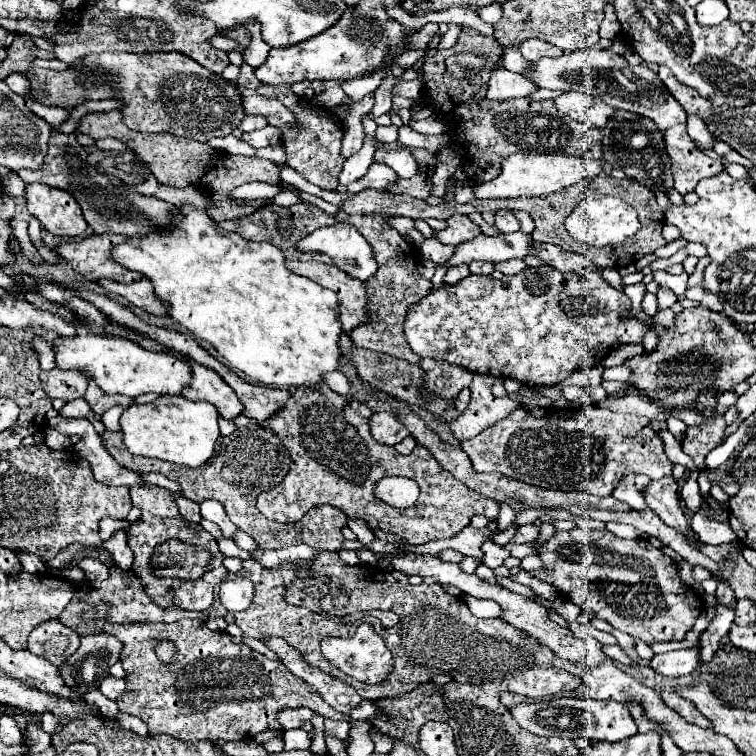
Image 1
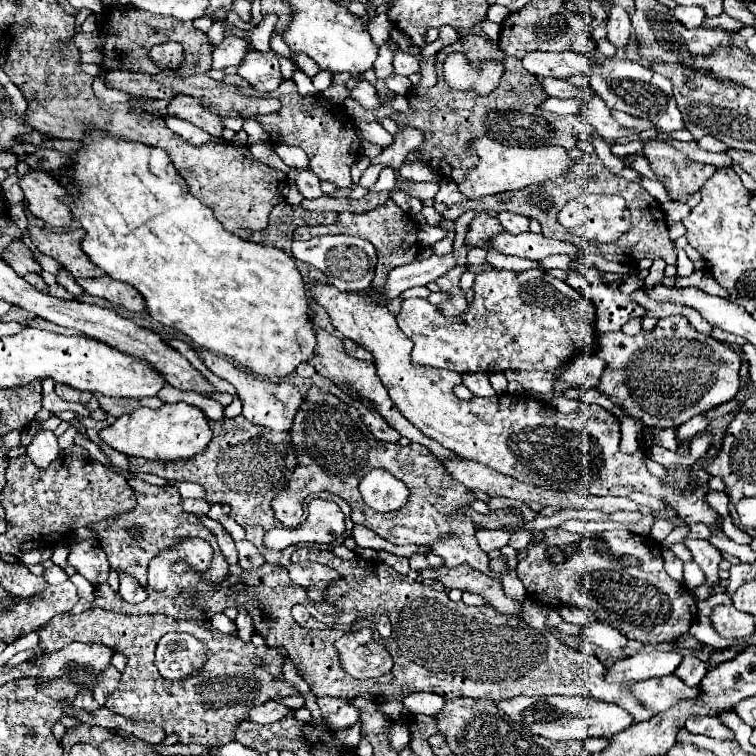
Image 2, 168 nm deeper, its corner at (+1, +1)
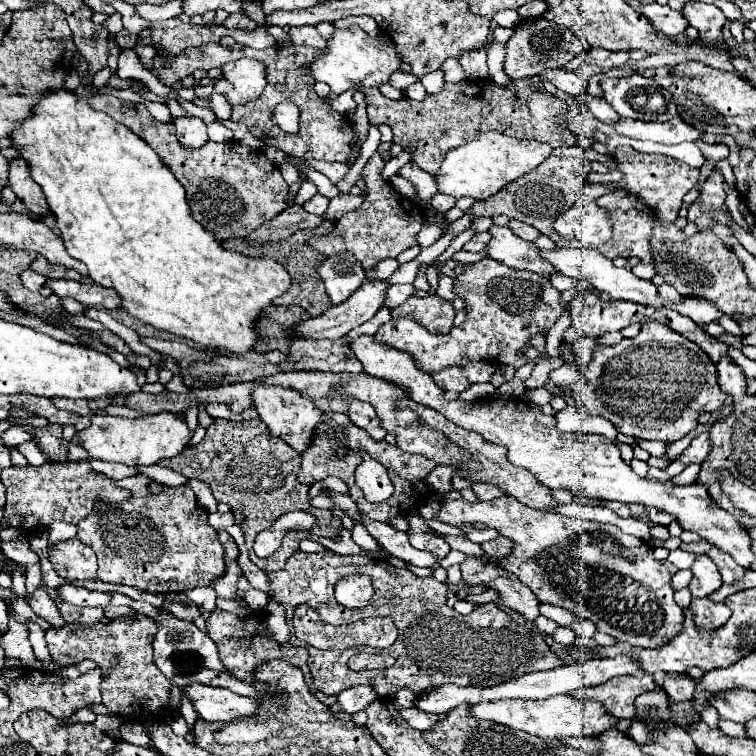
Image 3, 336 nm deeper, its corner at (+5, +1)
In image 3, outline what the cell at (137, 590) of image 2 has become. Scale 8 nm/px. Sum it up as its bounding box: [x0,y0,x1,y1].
[131,602,262,742]

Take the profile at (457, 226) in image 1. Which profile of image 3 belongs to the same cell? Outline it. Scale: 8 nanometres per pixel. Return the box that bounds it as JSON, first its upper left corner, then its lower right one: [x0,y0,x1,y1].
[487,226,557,278]

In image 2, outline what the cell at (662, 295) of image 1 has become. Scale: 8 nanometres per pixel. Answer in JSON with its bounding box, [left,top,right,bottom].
[645,258,665,288]

